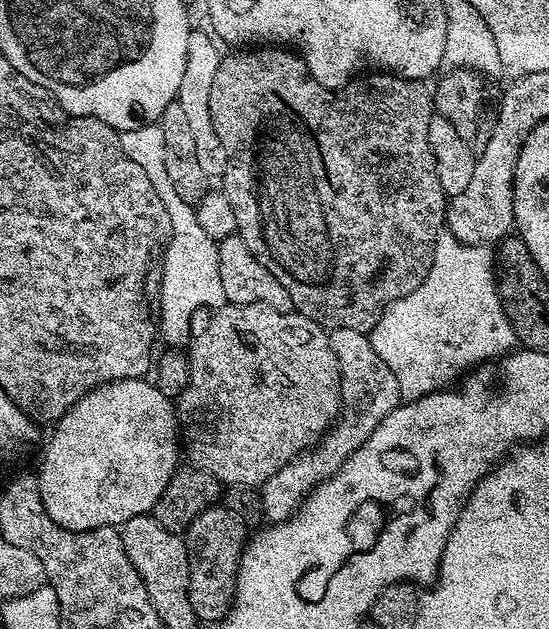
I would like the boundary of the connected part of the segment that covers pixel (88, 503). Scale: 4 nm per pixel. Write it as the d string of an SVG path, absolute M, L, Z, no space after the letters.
M148 378L120 379L91 389L63 418L56 420L53 429L53 436L50 437L49 444L45 447L45 456L41 459L41 468L36 468L35 474L43 501L43 509L47 509L51 521L63 525L63 529L93 531L97 527L120 528L121 524L131 521L131 517L150 514L154 505L159 501L159 497L163 497L163 489L167 489L171 477L179 470L179 462L177 463L177 451L179 455L178 408L175 406L174 400L163 397L163 393L159 393L156 382L150 381Z

